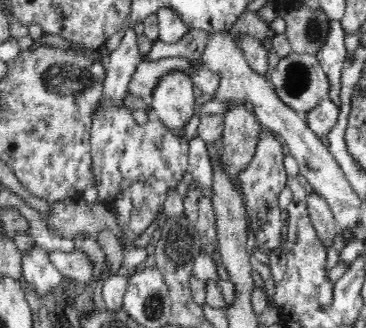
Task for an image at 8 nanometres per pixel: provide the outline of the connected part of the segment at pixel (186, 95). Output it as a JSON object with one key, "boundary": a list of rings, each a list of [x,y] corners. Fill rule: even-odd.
{"boundary":[[[175,71],[168,72],[157,83],[153,95],[148,100],[153,117],[159,119],[176,136],[184,136],[184,127],[190,121],[196,107],[192,87],[194,83],[188,74]]]}

